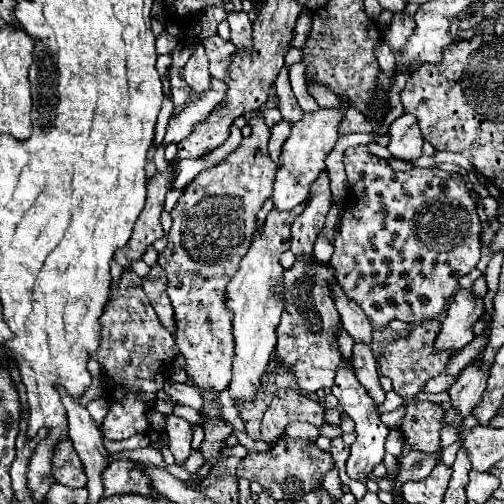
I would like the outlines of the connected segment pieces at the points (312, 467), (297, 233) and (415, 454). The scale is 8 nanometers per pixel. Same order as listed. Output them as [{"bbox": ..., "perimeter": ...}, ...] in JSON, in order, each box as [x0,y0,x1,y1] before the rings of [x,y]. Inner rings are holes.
[{"bbox":[237,438,333,502],"perimeter":[[[283,438],[265,454],[247,454],[237,466],[237,476],[247,480],[257,480],[263,490],[267,490],[275,500],[297,502],[309,494],[323,478],[325,472],[333,468],[333,458],[329,452],[323,452],[315,442],[301,438]]]},{"bbox":[291,170,333,256],"perimeter":[[[323,170],[319,178],[311,182],[305,210],[299,214],[299,218],[291,226],[291,252],[295,256],[313,254],[313,242],[325,224],[325,218],[333,200],[327,174],[329,172]]]},{"bbox":[395,451,438,492],"perimeter":[[[410,451],[408,455],[400,458],[401,469],[395,489],[401,492],[401,486],[405,482],[413,480],[414,477],[418,477],[418,481],[426,478],[438,461],[438,455],[429,455],[420,451]]]}]

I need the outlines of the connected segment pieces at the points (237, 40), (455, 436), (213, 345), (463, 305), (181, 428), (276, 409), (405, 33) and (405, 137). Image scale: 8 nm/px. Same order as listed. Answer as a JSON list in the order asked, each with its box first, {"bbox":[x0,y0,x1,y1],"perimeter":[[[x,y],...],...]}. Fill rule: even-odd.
[{"bbox":[227,12,253,50],"perimeter":[[[229,12],[227,22],[231,26],[231,42],[235,44],[237,50],[249,50],[253,46],[253,30],[251,30],[251,20],[245,12]]]},{"bbox":[440,425,460,448],"perimeter":[[[447,425],[440,434],[440,447],[444,448],[459,440],[460,431],[459,428]]]},{"bbox":[159,116,277,392],"perimeter":[[[256,116],[251,120],[251,127],[253,127],[253,134],[249,138],[243,138],[241,144],[237,146],[237,150],[233,150],[225,160],[221,160],[217,166],[201,172],[183,192],[183,196],[179,198],[179,202],[175,204],[175,208],[171,210],[171,218],[173,218],[173,226],[169,230],[169,244],[167,244],[167,250],[159,254],[159,266],[167,272],[167,294],[171,298],[171,304],[173,304],[173,310],[175,310],[175,324],[177,324],[177,336],[175,336],[175,342],[177,342],[177,348],[181,352],[181,356],[185,358],[187,362],[187,372],[191,374],[191,382],[197,384],[199,388],[203,390],[217,390],[217,392],[223,392],[229,384],[229,378],[231,378],[231,358],[233,358],[233,334],[231,334],[231,312],[225,308],[225,286],[229,284],[229,278],[233,278],[233,274],[237,272],[237,266],[241,262],[241,258],[247,254],[249,250],[249,238],[253,238],[253,230],[255,230],[255,216],[257,212],[261,210],[261,206],[265,204],[267,198],[271,198],[271,192],[273,192],[273,180],[275,180],[275,168],[277,164],[269,158],[269,152],[267,152],[267,142],[269,142],[269,126],[263,122],[263,118]]]},{"bbox":[435,292,483,352],"perimeter":[[[457,292],[455,300],[448,305],[447,317],[435,338],[437,352],[455,352],[465,348],[474,339],[472,326],[479,320],[483,304],[471,302],[471,292]]]},{"bbox":[165,414,191,464],"perimeter":[[[167,414],[165,422],[167,422],[165,432],[169,436],[169,448],[175,456],[175,462],[183,464],[191,454],[191,422],[175,414]]]},{"bbox":[261,390,325,442],"perimeter":[[[279,390],[267,408],[261,422],[261,438],[267,442],[277,440],[283,428],[291,422],[309,422],[321,426],[325,422],[323,406],[307,396],[299,396],[295,390]]]},{"bbox":[385,14,415,52],"perimeter":[[[395,14],[393,22],[389,26],[389,32],[385,34],[385,42],[389,44],[389,48],[393,52],[403,50],[405,42],[413,34],[413,30],[415,30],[415,22],[413,22],[411,16],[407,16],[407,14]]]},{"bbox":[389,114,423,160],"perimeter":[[[403,114],[401,118],[397,118],[391,126],[389,126],[389,134],[391,134],[391,142],[389,142],[389,152],[397,158],[397,160],[415,160],[419,158],[423,152],[423,134],[419,130],[419,124],[415,120],[415,116],[411,114]]]}]

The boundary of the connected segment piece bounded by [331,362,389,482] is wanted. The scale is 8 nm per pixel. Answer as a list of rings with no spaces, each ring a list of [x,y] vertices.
[[[343,362],[343,364],[339,366],[337,376],[335,376],[335,386],[331,388],[331,392],[339,398],[339,404],[341,404],[343,412],[347,412],[347,414],[355,420],[357,440],[355,440],[355,444],[351,444],[351,454],[349,454],[349,458],[347,458],[347,474],[349,474],[353,480],[367,482],[367,480],[369,480],[369,474],[373,472],[373,468],[383,462],[383,456],[385,456],[385,438],[387,438],[389,428],[381,422],[379,414],[377,414],[375,408],[373,408],[373,402],[369,400],[369,394],[367,394],[365,388],[357,382],[357,376],[355,376],[353,368],[351,368],[347,362]]]

